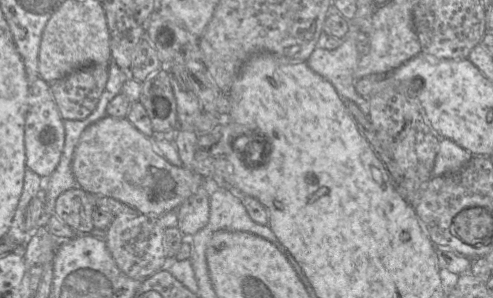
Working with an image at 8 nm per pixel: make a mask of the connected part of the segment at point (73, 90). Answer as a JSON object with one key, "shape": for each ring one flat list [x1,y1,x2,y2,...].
{"shape":[[87,65,50,83,63,120,83,120,96,108,108,80,108,65]]}

